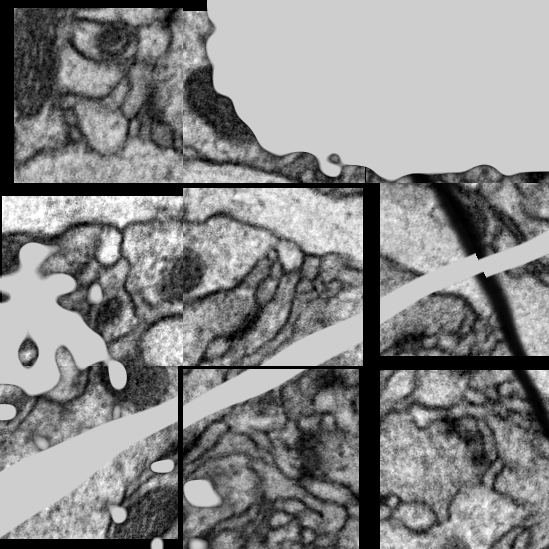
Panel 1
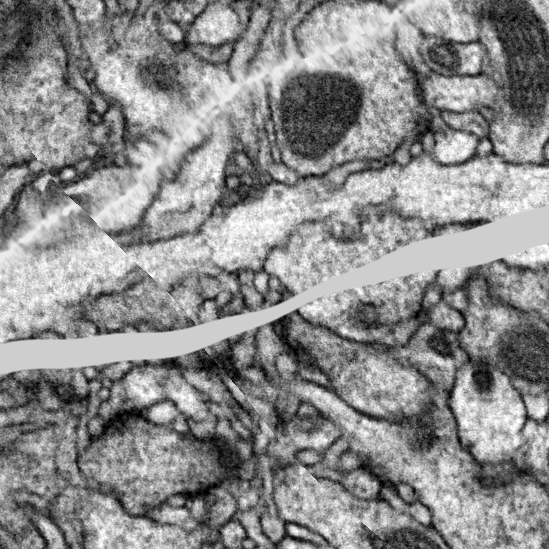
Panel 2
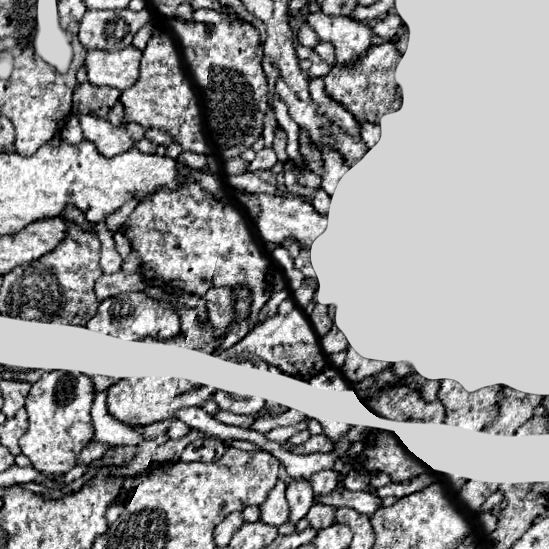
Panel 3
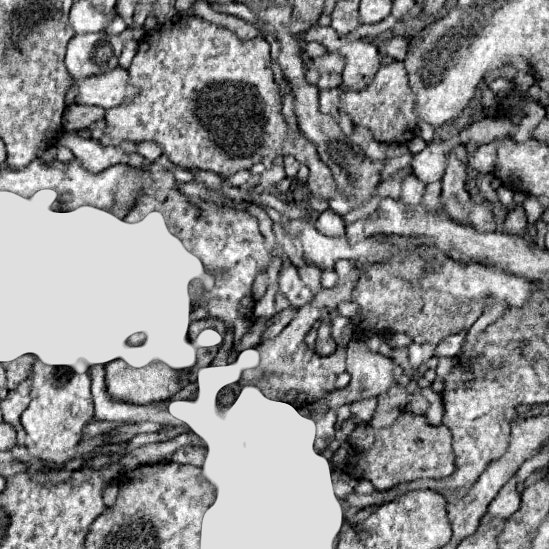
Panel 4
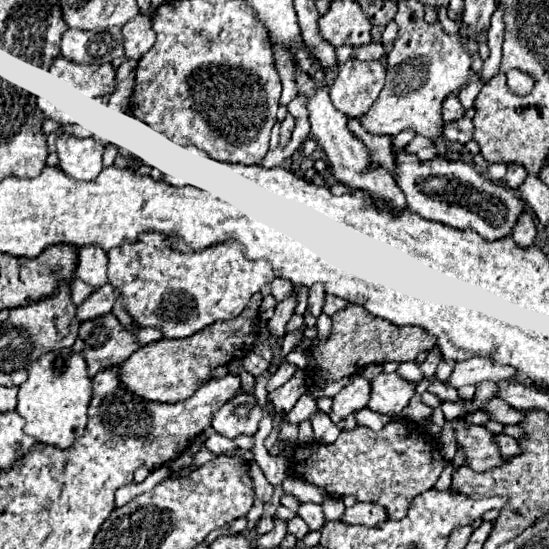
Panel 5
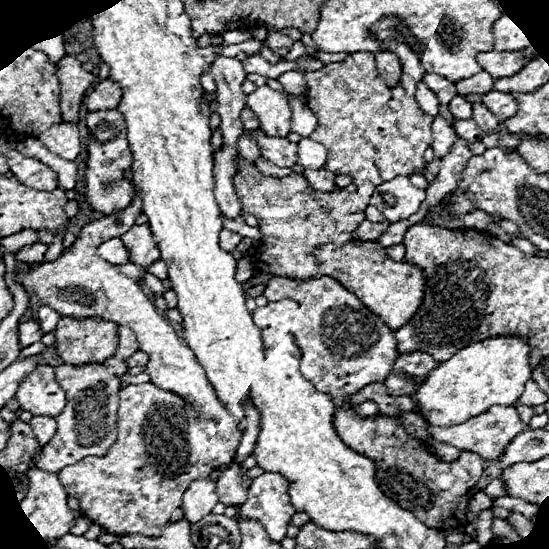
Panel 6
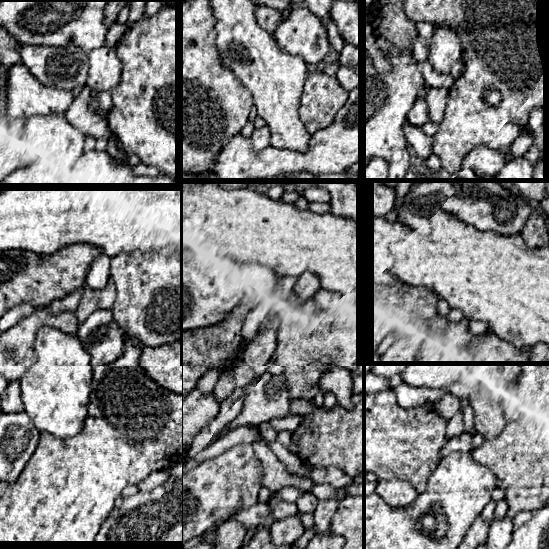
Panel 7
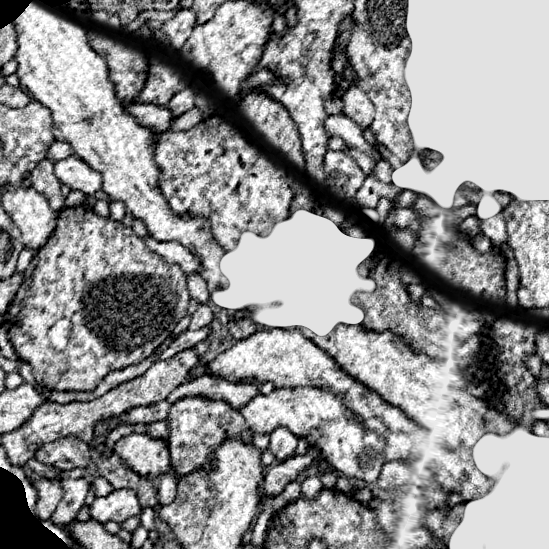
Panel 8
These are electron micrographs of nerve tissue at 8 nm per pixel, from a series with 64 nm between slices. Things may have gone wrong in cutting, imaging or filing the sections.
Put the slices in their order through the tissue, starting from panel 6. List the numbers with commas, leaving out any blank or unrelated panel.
6, 7, 1, 5, 2, 8, 3, 4

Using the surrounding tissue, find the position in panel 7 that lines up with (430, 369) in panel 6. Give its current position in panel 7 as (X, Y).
(92, 354)

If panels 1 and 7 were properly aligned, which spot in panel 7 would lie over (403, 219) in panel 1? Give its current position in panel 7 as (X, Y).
(348, 255)

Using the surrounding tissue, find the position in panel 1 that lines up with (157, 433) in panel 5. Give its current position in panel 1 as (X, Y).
(158, 396)

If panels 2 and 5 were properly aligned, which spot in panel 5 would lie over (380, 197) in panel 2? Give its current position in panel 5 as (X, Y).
(156, 212)

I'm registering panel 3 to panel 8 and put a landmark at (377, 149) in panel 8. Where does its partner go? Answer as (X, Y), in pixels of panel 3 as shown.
(247, 440)

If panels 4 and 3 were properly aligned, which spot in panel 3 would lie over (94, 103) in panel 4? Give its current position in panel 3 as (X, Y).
(107, 82)

